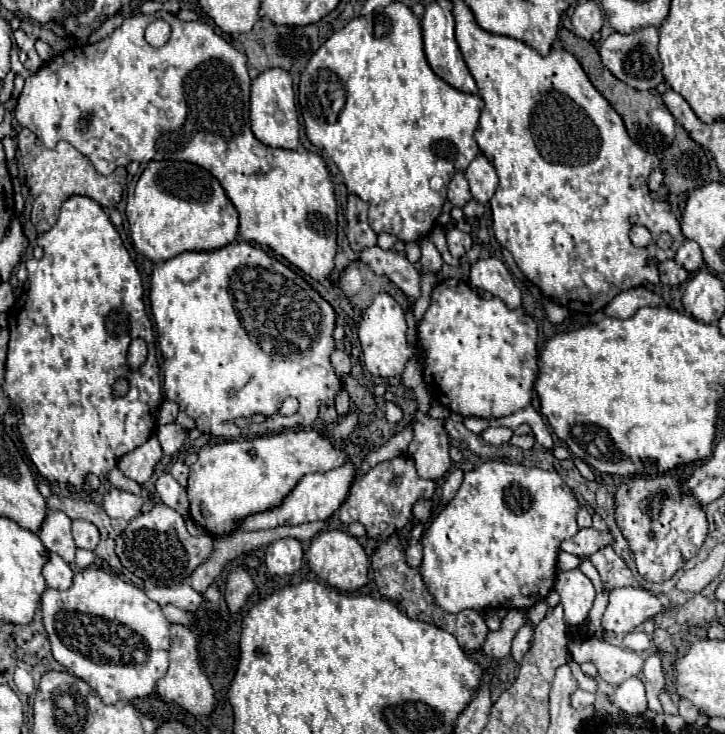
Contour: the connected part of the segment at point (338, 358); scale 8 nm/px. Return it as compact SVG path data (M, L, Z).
M334 350L334 352L332 352L332 356L330 356L330 362L332 362L334 372L338 374L338 378L340 378L340 380L344 380L344 376L346 376L346 374L350 374L352 364L350 364L348 354L344 354L342 350Z

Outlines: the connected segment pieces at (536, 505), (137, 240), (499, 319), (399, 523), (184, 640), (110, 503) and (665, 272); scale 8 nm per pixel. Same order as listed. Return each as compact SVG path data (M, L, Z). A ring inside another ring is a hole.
M488 460L484 462L478 470L466 472L464 474L464 482L458 490L458 494L446 504L446 508L432 520L430 528L424 532L422 538L422 546L424 546L424 560L420 564L420 572L422 578L426 582L426 586L430 588L434 600L438 606L442 606L448 612L460 612L464 608L472 608L472 610L486 610L486 608L506 608L506 610L514 610L514 608L532 608L536 602L540 602L542 598L548 596L548 592L554 586L554 568L556 568L556 560L558 560L558 546L562 540L572 538L580 528L576 524L576 510L578 510L578 500L574 498L572 490L564 484L564 480L556 474L556 472L546 472L540 468L526 468L526 466L514 466L508 462L500 462L500 460Z
M148 162L136 184L134 198L127 202L125 216L130 222L130 234L135 249L152 262L170 260L182 252L212 252L234 242L238 234L238 212L226 198L222 186L210 172L190 162Z
M446 280L442 284L438 284L434 290L432 290L432 304L430 308L426 310L426 318L420 322L418 326L418 342L422 346L426 346L426 368L424 368L424 382L432 394L432 398L436 402L440 402L442 406L446 406L448 410L456 412L456 414L462 414L462 416L478 416L478 418L502 418L502 416L508 416L508 414L514 414L514 412L520 412L524 410L526 406L530 406L532 402L532 386L534 386L534 380L536 380L536 338L538 338L538 330L536 330L536 324L534 320L526 314L524 308L516 308L516 310L510 310L500 298L490 298L490 300L484 300L480 298L474 290L470 290L470 286L462 280Z
M398 456L370 468L364 476L356 478L346 502L340 506L338 516L342 522L360 522L366 526L368 536L374 540L386 540L394 532L402 530L412 520L412 506L418 498L432 498L436 482L420 478L410 456Z
M172 624L170 626L170 640L172 640L170 650L168 650L170 666L168 666L168 672L164 674L164 678L158 680L158 688L156 688L158 694L168 702L180 704L184 710L188 710L194 716L210 714L214 704L216 704L216 700L214 700L214 690L212 690L208 678L204 676L204 672L200 670L200 664L198 664L196 634L190 632L184 626L180 626L180 624Z
M110 490L104 496L104 510L110 518L122 518L122 520L132 520L142 512L144 506L144 498L132 492L124 492L124 490Z
M666 260L658 266L660 270L660 282L662 284L668 284L668 286L676 286L676 284L682 284L688 280L688 272L684 268L680 268L674 260Z

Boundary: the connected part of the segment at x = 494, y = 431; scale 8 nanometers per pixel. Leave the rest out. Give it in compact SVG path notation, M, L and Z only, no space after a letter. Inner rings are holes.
M488 428L482 432L482 438L488 442L488 444L506 444L510 438L512 438L512 430L510 428Z

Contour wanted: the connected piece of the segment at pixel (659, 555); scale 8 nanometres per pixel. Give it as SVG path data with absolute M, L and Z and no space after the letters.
M674 474L632 476L620 484L614 494L614 518L622 536L628 540L638 574L648 582L664 582L676 570L698 554L708 534L704 506L698 506L690 494L682 494L682 480Z

